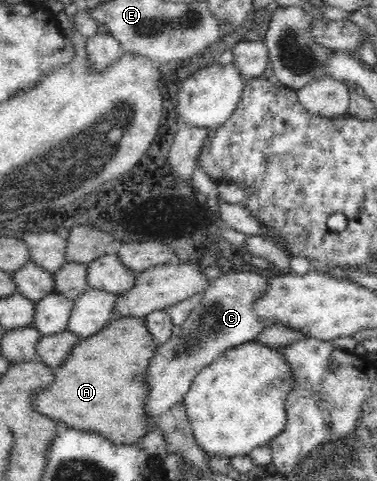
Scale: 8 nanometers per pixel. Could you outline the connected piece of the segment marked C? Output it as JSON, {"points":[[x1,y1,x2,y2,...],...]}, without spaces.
{"points":[[228,272,212,281,212,285,203,293,203,301,196,307,188,320,182,323,181,334,172,335,170,341,158,346,154,361,150,361,150,369,146,375,146,383,150,385,148,395,148,427,152,430,160,421,162,413,170,413,170,407,184,401,194,378,201,369,210,365,227,349,235,348,243,343,256,340,269,325,255,315,255,302,268,289,269,279,256,272]]}

